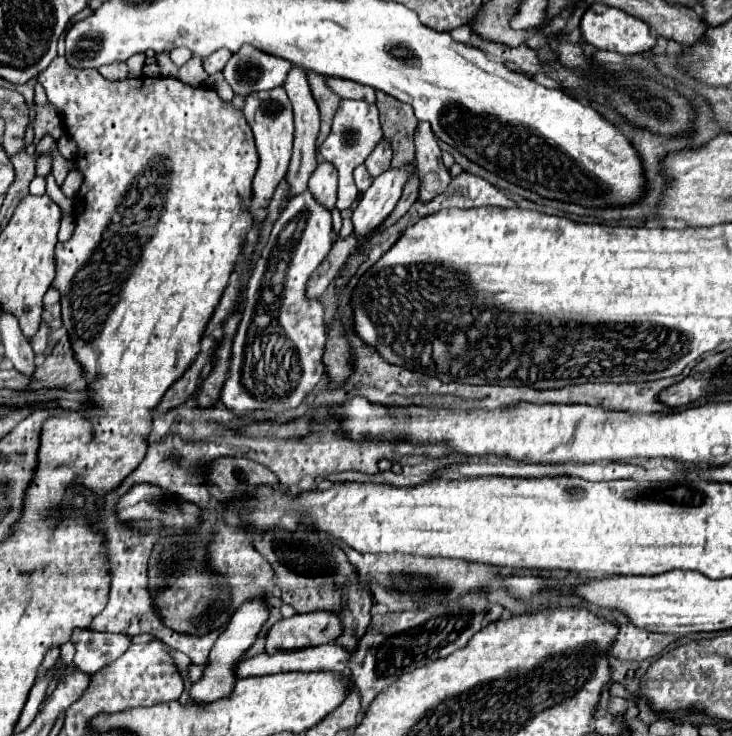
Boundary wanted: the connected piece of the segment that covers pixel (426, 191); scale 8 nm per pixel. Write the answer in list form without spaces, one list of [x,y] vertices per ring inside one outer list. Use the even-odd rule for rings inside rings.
[[[420,122],[414,132],[416,166],[420,178],[420,200],[432,200],[442,194],[450,182],[450,172],[442,164],[442,152],[430,124]]]

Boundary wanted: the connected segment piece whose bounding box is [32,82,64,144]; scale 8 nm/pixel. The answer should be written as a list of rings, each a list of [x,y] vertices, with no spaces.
[[[36,82],[34,108],[36,108],[36,116],[34,116],[34,122],[32,122],[34,144],[38,144],[42,140],[42,136],[46,136],[46,134],[50,134],[56,140],[62,138],[64,136],[64,122],[62,122],[58,110],[54,110],[54,106],[48,102],[40,82]]]

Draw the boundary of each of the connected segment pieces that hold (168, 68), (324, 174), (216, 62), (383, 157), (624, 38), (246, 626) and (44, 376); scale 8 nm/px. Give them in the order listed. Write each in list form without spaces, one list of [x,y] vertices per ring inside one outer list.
[[[160,54],[158,56],[158,64],[160,64],[160,74],[176,78],[178,76],[178,68],[172,64],[172,60],[168,58],[168,54]]]
[[[322,160],[314,174],[308,180],[308,190],[322,202],[326,208],[334,208],[336,204],[336,186],[338,186],[338,174],[334,170],[332,162]]]
[[[216,50],[210,58],[206,58],[206,64],[204,64],[204,70],[208,74],[218,74],[224,70],[226,62],[232,58],[232,52],[230,50]]]
[[[382,138],[376,144],[376,148],[372,150],[372,154],[366,158],[364,166],[368,168],[370,176],[376,178],[378,174],[382,174],[382,170],[390,168],[390,162],[392,162],[392,148],[390,148],[390,142],[386,138]]]
[[[594,4],[594,6],[586,8],[582,22],[580,22],[580,32],[582,32],[582,40],[586,44],[600,48],[600,50],[612,50],[612,52],[618,52],[618,54],[626,54],[626,56],[650,50],[656,42],[650,28],[642,20],[626,14],[624,10],[604,6],[604,4]]]
[[[246,602],[246,606],[242,606],[242,610],[238,610],[234,614],[230,624],[222,632],[222,638],[218,638],[218,642],[214,644],[214,654],[210,654],[210,662],[206,666],[204,678],[194,682],[194,686],[190,688],[190,698],[194,702],[214,702],[214,700],[230,694],[230,690],[236,682],[234,666],[242,660],[242,652],[250,648],[250,644],[254,642],[254,638],[264,622],[266,622],[266,606],[262,606],[262,602]]]
[[[68,336],[54,346],[42,366],[36,368],[30,388],[72,388],[74,382],[84,380],[84,368],[74,356]]]

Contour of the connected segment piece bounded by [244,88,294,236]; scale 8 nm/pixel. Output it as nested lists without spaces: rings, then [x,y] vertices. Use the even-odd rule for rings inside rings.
[[[272,88],[266,92],[254,92],[246,98],[244,104],[244,116],[254,132],[256,138],[256,148],[260,154],[260,166],[254,176],[254,202],[252,202],[252,212],[254,212],[254,230],[252,236],[258,234],[260,222],[266,218],[266,206],[268,200],[272,198],[272,192],[276,190],[278,182],[284,178],[288,164],[290,164],[290,154],[292,154],[292,134],[294,134],[294,120],[292,120],[292,106],[286,96],[284,88]]]

